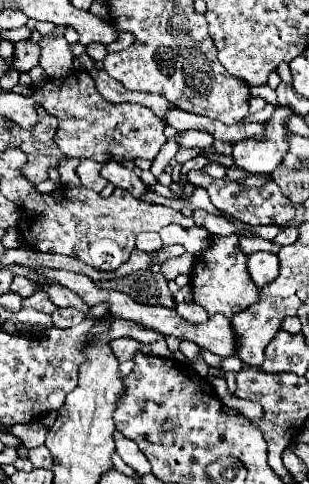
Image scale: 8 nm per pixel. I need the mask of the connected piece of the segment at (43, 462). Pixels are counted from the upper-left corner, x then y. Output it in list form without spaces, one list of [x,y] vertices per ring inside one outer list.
[[[38,446],[38,448],[28,450],[28,460],[30,460],[30,458],[32,458],[34,468],[50,468],[50,466],[52,466],[52,456],[50,456],[50,452],[46,450],[46,446]]]

